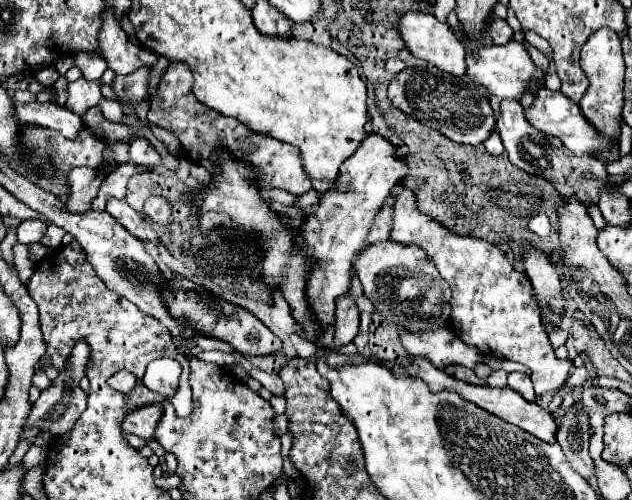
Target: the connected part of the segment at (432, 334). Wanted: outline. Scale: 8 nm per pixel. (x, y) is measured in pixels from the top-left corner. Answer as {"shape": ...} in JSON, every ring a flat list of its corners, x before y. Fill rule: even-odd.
{"shape":[[438,327,426,333,400,331,400,341,410,355,426,357,440,369,444,369,446,365,464,365,472,369,484,359,482,353,478,353,470,345,464,345,464,341,460,341,460,337,456,337,456,333,446,327]]}

